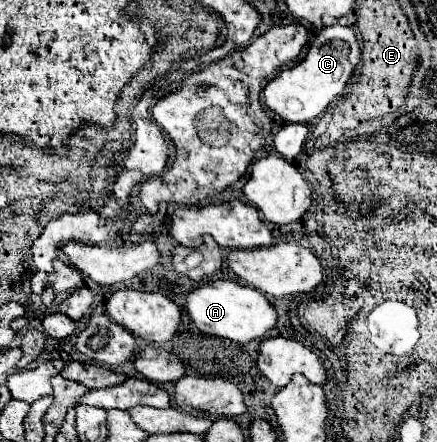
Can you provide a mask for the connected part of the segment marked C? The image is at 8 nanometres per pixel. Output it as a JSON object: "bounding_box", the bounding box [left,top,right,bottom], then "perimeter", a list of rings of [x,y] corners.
{"bounding_box":[262,16,360,122],"perimeter":[[[330,16],[322,18],[322,22],[324,28],[312,38],[304,60],[288,70],[282,70],[262,90],[264,106],[286,122],[308,122],[322,114],[334,98],[342,96],[352,70],[360,62],[360,46],[354,32],[348,26],[340,26],[338,20]]]}

